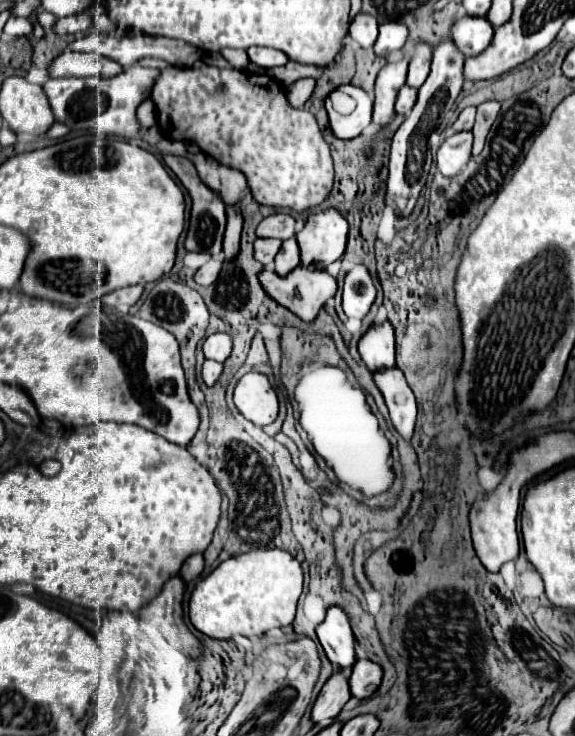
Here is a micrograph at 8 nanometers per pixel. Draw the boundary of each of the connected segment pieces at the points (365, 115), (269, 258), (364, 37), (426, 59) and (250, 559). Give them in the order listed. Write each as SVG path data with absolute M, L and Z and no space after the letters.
M343 85L343 87L339 87L339 91L349 95L355 101L355 109L349 115L343 115L343 113L335 111L331 99L327 99L325 107L327 107L327 113L329 113L331 131L339 139L353 139L353 137L361 135L361 131L371 123L373 101L363 89L359 89L355 85Z
M255 239L255 241L253 241L255 259L257 259L265 269L271 269L271 267L273 267L273 259L275 259L279 247L281 247L281 241L279 241L279 239Z
M359 11L357 17L351 21L349 35L361 45L361 47L373 47L377 41L377 21L369 13Z
M417 43L411 63L409 63L407 85L411 85L411 87L423 85L423 81L427 79L427 73L429 73L429 65L431 65L431 53L433 53L433 47L429 43Z
M253 549L223 561L199 581L191 593L189 619L197 631L211 639L231 639L233 635L261 637L269 629L281 629L293 623L301 589L303 569L289 551Z

